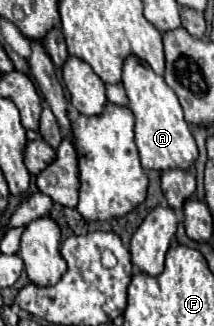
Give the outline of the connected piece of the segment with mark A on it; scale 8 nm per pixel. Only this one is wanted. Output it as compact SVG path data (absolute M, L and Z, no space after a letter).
M128 57L124 63L122 83L124 83L126 95L130 99L132 113L136 117L134 133L136 133L136 145L140 151L142 167L156 169L156 171L168 171L168 169L190 171L198 159L198 147L196 147L196 141L192 137L188 123L184 121L182 107L180 107L174 91L166 85L164 77L156 75L140 59Z

